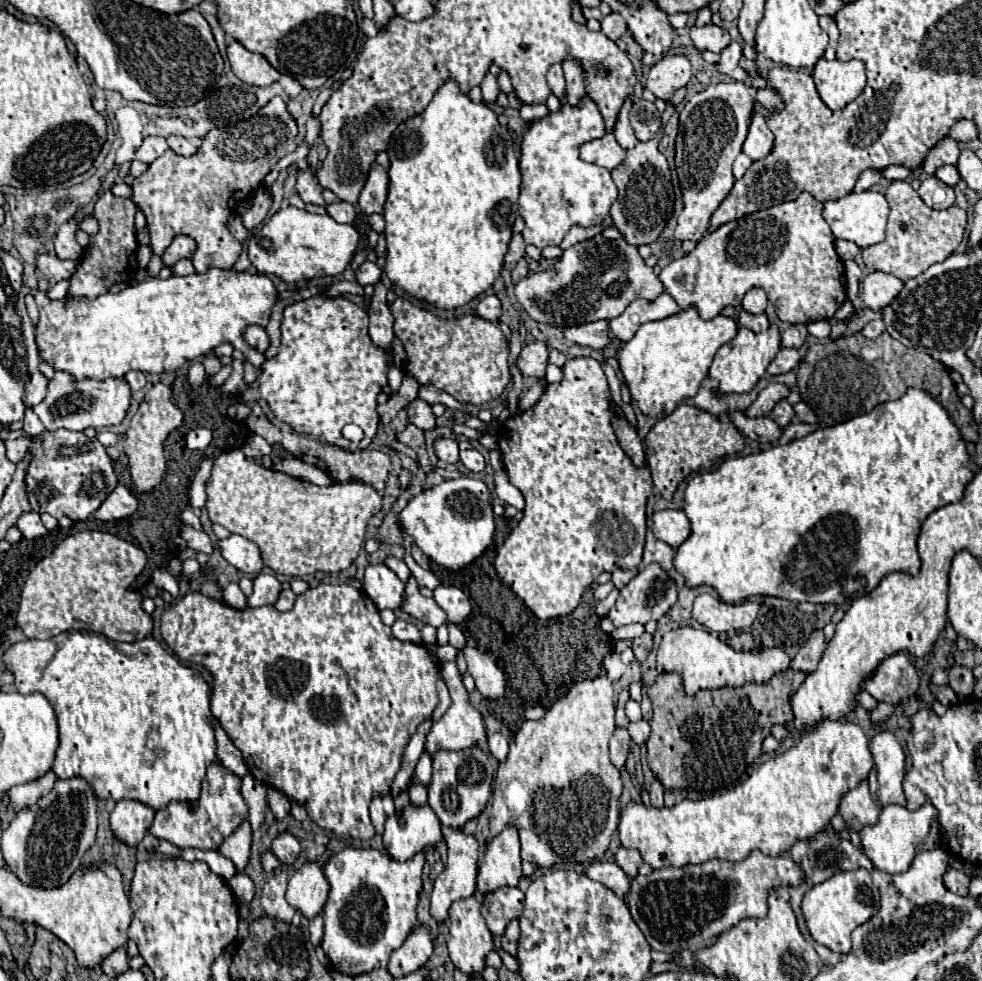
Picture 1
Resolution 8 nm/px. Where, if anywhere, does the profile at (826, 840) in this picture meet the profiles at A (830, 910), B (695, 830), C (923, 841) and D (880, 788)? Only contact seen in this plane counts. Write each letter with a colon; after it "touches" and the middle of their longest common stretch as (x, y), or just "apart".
A: touches (841, 871)
B: touches (807, 839)
C: touches (868, 858)
D: apart

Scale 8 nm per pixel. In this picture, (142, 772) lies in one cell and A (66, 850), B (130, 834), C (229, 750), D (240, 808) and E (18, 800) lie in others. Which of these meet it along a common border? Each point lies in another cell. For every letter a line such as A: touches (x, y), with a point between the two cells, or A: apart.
A: touches (85, 780)
B: touches (136, 801)
C: touches (214, 739)
D: touches (199, 791)
E: touches (55, 773)

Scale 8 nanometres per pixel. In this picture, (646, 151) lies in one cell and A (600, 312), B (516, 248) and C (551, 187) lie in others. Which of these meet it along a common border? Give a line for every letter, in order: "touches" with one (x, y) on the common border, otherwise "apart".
A: touches (628, 242)
B: apart
C: touches (617, 192)

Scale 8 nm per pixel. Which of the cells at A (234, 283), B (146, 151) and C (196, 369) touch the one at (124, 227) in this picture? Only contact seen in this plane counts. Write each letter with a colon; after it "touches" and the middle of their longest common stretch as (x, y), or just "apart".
A: touches (86, 297)
B: apart
C: apart

